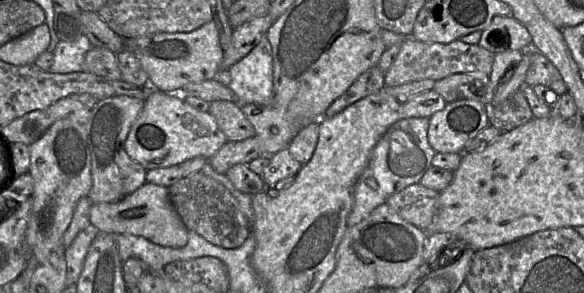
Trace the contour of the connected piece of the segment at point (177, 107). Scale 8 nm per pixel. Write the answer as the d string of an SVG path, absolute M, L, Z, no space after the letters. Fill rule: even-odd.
M152 89L142 112L129 131L125 150L132 160L150 170L180 165L195 157L205 158L209 162L227 141L209 111L202 112L193 108L179 93Z

